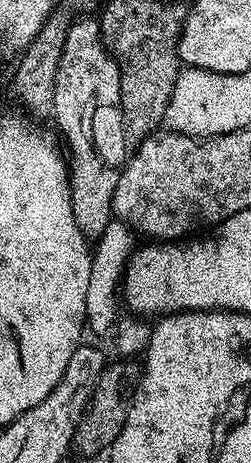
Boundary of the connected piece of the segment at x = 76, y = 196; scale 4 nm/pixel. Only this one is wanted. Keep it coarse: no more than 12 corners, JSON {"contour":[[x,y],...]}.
{"contour":[[93,17],[70,24],[52,122],[72,216],[112,221],[128,149],[118,62]]}

